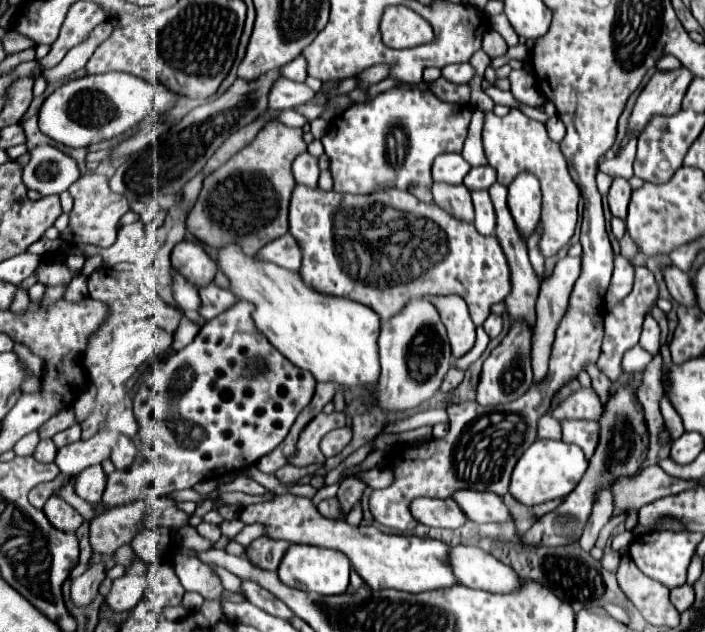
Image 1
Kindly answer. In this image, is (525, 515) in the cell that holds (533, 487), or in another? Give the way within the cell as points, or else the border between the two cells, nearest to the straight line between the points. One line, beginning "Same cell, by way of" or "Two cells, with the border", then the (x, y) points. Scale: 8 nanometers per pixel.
Two cells, with the border (509, 492), (516, 501), (530, 507), (563, 498)

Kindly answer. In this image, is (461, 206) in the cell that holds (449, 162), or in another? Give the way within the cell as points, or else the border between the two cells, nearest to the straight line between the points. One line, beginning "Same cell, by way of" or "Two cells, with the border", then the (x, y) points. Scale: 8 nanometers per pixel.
Two cells, with the border (434, 182), (445, 183), (450, 185), (463, 184)

